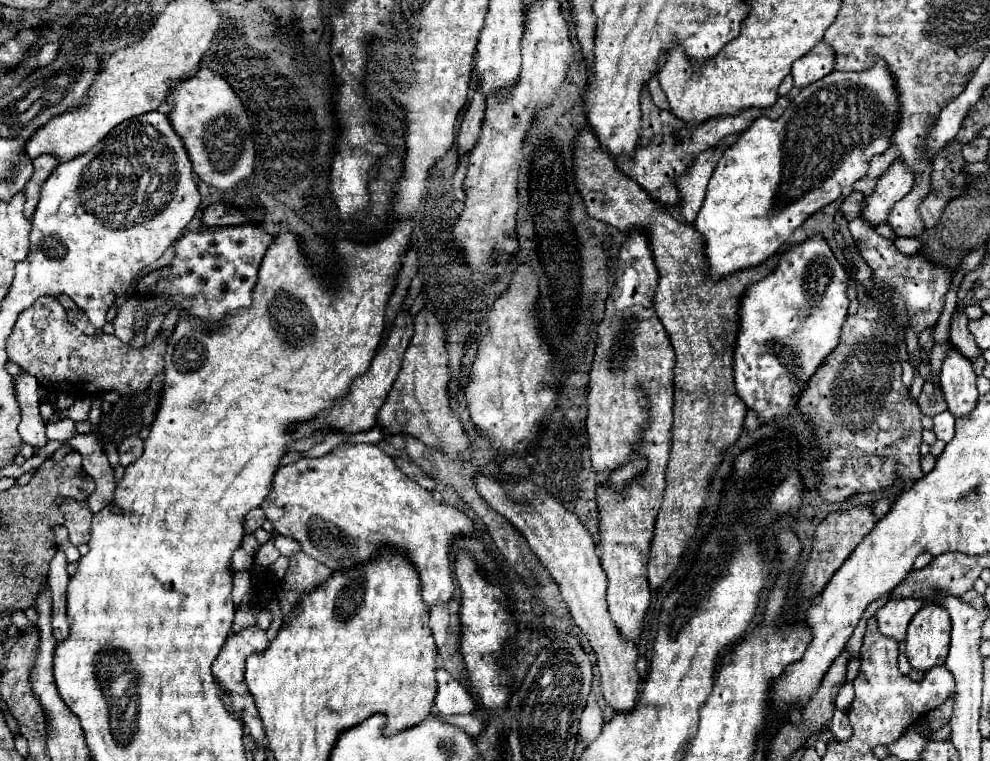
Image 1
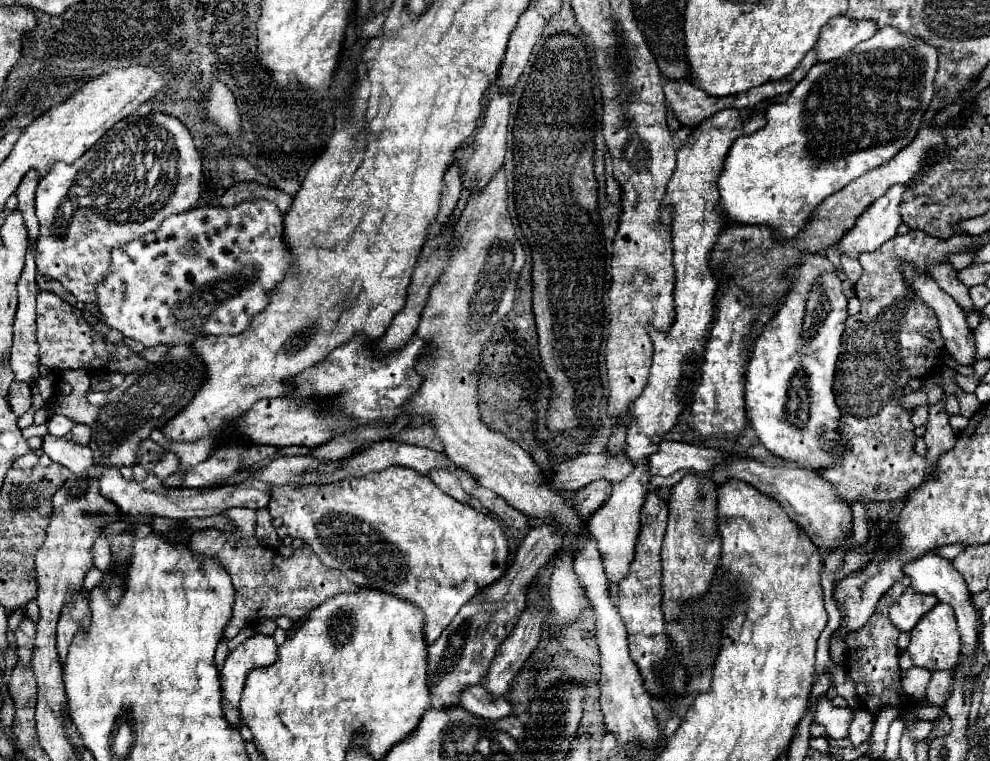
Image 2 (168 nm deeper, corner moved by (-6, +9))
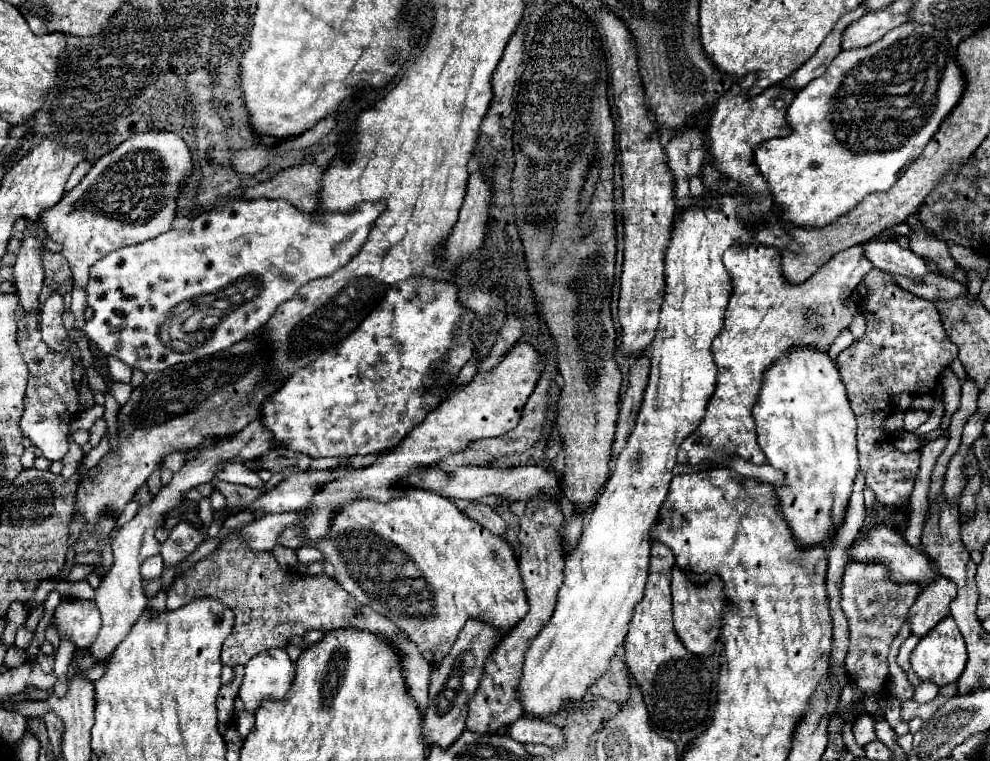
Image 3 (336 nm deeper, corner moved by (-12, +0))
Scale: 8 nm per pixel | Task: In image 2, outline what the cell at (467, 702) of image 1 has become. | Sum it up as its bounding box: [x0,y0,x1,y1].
[458,684,512,720]

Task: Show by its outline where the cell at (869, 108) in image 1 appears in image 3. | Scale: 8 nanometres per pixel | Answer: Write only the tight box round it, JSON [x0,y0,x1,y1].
[756,23,966,227]

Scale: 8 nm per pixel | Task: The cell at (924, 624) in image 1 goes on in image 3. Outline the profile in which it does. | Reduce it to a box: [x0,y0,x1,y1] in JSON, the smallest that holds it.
[910,617,966,687]

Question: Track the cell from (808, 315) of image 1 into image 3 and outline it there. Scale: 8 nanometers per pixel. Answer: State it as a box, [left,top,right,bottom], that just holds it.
[754,347,858,547]

